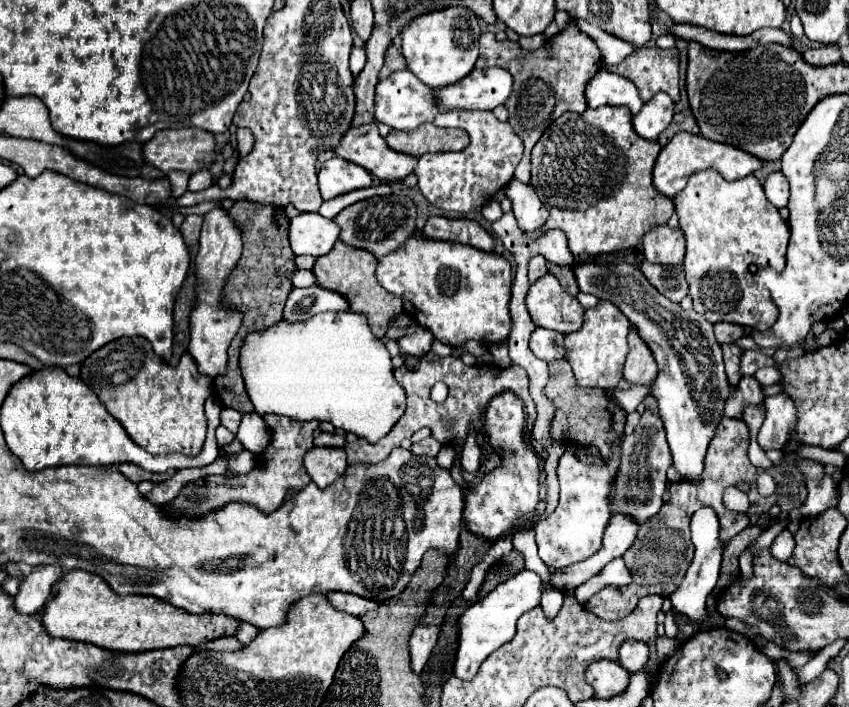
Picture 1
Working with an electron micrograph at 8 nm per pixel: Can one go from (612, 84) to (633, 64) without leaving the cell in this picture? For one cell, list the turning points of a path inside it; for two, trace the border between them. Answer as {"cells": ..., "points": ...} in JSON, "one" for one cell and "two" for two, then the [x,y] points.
{"cells":"two","points":[[605,66],[610,73],[621,75],[625,77],[625,80],[632,81],[638,88],[640,99],[643,102]]}

